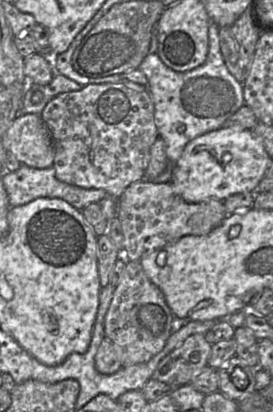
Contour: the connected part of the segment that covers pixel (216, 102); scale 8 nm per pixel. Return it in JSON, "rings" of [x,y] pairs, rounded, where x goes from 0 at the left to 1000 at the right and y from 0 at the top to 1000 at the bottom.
{"rings":[[[766,44],[766,124],[755,148],[729,163],[648,175],[608,160],[579,133],[579,83],[568,63],[542,131],[505,163],[546,199],[546,226],[564,252],[564,294],[582,333],[604,345],[615,403],[560,439],[623,442],[641,398],[685,350],[707,337],[810,311],[821,296],[897,255],[890,204],[832,167],[802,102],[799,61]]]}

